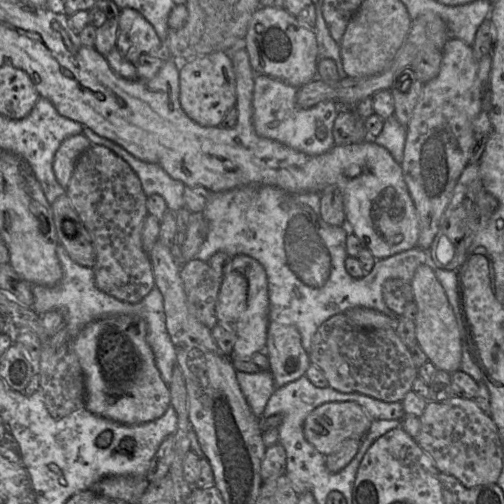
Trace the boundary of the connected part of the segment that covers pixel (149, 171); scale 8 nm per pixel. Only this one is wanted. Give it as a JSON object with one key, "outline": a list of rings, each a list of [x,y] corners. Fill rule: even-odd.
{"outline":[[[83,126],[83,134],[91,144],[104,146],[122,158],[139,178],[146,197],[161,195],[171,212],[185,207],[183,195],[186,186],[171,178],[158,164],[138,160],[118,144],[99,136],[87,126]]]}

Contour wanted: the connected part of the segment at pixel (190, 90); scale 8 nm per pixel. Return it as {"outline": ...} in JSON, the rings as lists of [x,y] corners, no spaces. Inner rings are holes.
{"outline":[[[213,52],[190,59],[179,70],[179,100],[186,115],[204,127],[220,126],[230,109],[236,106],[236,78],[229,54]]]}

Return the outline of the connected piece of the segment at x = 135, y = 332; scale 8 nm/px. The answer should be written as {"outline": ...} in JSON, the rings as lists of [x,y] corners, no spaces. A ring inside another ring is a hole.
{"outline":[[[114,315],[103,318],[86,325],[74,339],[70,339],[72,349],[75,352],[85,376],[86,404],[85,408],[93,414],[109,418],[119,423],[134,425],[155,421],[162,417],[171,406],[171,396],[168,384],[166,384],[157,368],[154,353],[147,341],[147,325],[138,315]]]}

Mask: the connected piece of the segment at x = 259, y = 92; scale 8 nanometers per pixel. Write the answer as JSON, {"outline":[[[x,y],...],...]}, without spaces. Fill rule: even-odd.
{"outline":[[[256,74],[252,99],[254,129],[259,136],[297,151],[321,155],[335,145],[332,131],[340,106],[334,101],[324,101],[308,109],[300,108],[296,103],[297,89],[278,79]]]}

